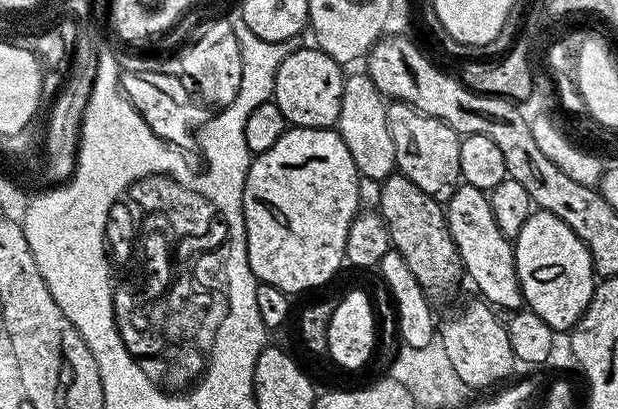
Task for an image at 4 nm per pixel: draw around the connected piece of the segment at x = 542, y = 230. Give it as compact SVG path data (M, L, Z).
M535 210L530 213L528 222L524 222L524 230L520 230L513 246L525 307L535 312L555 333L562 334L573 328L584 314L596 283L594 259L584 241L560 222L560 218L550 212Z

